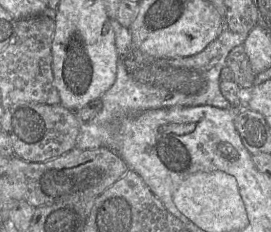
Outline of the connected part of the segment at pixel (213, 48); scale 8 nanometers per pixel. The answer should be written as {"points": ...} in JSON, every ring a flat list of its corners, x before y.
{"points":[[110,19,110,23,115,35,115,45,118,56,116,80,113,85,98,98,103,104,100,112,86,123,109,123,134,116,144,111,172,106,211,105,221,109,232,107,232,104,223,96,220,90,220,73,226,66,226,59,230,51,234,47,243,44,248,33,235,33,224,28,215,40,195,55,173,58,156,58,144,54,134,46,129,28,121,25,117,19]]}

